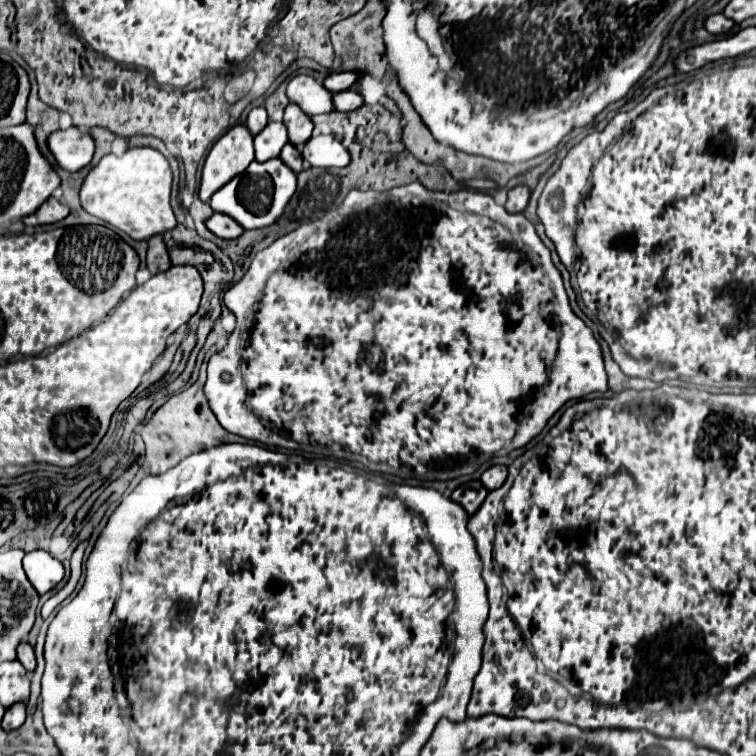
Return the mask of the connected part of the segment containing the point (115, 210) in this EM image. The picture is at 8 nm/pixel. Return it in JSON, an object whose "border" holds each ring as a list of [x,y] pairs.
{"border":[[[128,148],[124,156],[106,154],[84,178],[80,186],[82,208],[124,230],[132,240],[148,240],[154,234],[164,234],[174,228],[176,218],[170,208],[172,172],[168,160],[154,148]]]}

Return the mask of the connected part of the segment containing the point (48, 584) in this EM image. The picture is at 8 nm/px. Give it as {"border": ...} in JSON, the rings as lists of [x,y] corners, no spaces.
{"border":[[[44,550],[24,556],[24,572],[40,594],[46,594],[64,578],[64,566]]]}

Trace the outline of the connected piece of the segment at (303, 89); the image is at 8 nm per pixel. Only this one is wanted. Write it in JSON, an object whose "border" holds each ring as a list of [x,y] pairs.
{"border":[[[304,74],[294,76],[288,82],[286,96],[290,102],[298,104],[308,116],[316,116],[316,114],[334,110],[332,92],[326,92],[326,88],[322,88],[322,82],[314,80],[312,76],[304,76]]]}

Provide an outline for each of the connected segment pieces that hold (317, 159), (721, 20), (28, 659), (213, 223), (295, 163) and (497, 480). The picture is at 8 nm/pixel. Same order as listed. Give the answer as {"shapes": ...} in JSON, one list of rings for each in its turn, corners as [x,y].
{"shapes":[[[[334,134],[312,136],[306,142],[306,146],[302,150],[302,156],[304,156],[304,160],[310,162],[310,166],[318,166],[318,168],[336,166],[336,168],[342,168],[342,166],[346,166],[350,162],[350,154],[348,154],[348,150],[346,150],[346,156],[334,154],[334,152],[338,152],[338,150],[334,150],[334,146],[338,146],[338,144],[340,142],[336,140]]],[[[714,14],[714,16],[706,18],[706,22],[704,22],[706,30],[712,32],[712,34],[726,34],[726,32],[730,32],[734,28],[734,24],[736,22],[730,20],[730,18],[726,18],[724,14]]],[[[22,642],[18,646],[18,660],[20,664],[28,670],[28,672],[34,672],[36,670],[36,656],[34,656],[34,650],[28,642]]],[[[212,214],[206,220],[206,226],[218,238],[226,238],[226,240],[234,240],[234,238],[238,238],[244,232],[244,228],[236,220],[232,220],[230,216],[222,216],[222,214]]],[[[290,142],[282,148],[280,158],[282,158],[282,162],[284,162],[288,168],[292,168],[294,172],[300,172],[300,170],[302,170],[302,156],[300,156],[300,152],[296,150],[296,146],[292,146]]],[[[496,464],[496,466],[490,466],[490,468],[482,474],[482,484],[486,484],[488,490],[496,490],[496,488],[500,488],[500,486],[504,484],[506,476],[508,476],[508,468]]]]}

